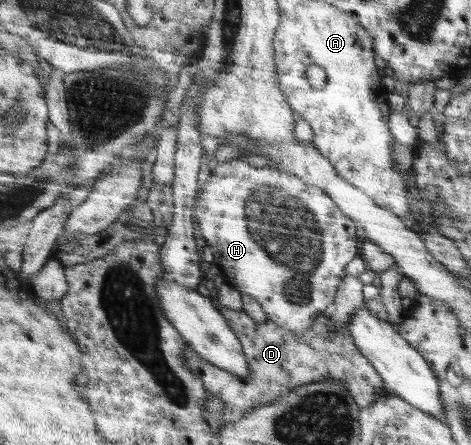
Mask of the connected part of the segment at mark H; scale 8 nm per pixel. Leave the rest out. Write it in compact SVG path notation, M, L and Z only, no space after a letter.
M236 158L220 162L213 170L211 170L210 178L202 186L201 193L193 207L194 214L198 218L199 230L202 234L203 244L206 244L212 250L214 255L214 263L218 266L221 276L225 282L238 290L241 294L246 294L254 298L267 315L267 319L283 327L286 330L292 330L296 333L306 333L312 326L319 315L326 313L326 308L332 306L332 300L335 300L342 283L342 278L347 276L346 264L358 254L358 242L356 242L356 224L354 219L350 220L349 215L346 215L338 206L337 203L326 194L321 187L306 184L302 178L294 176L286 171L278 170L277 168L264 167L254 168L248 162L236 160Z

